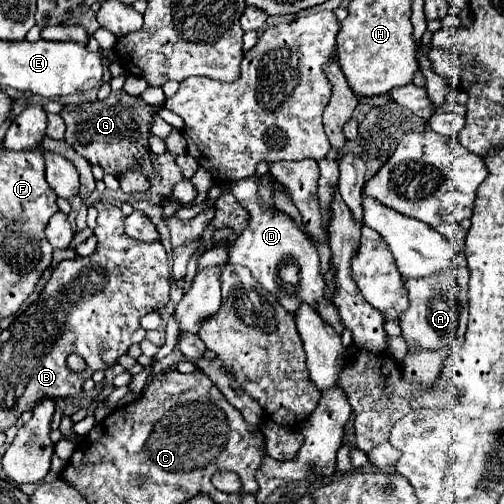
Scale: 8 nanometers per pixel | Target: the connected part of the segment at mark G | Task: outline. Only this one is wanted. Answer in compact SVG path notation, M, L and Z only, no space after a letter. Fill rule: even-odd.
M112 91L108 99L82 105L64 105L60 113L66 121L66 141L90 165L100 165L104 173L120 177L128 169L138 169L146 177L154 173L150 155L150 127L156 117L152 105L126 91Z

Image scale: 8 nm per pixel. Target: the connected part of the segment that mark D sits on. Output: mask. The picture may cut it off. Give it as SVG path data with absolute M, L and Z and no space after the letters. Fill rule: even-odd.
M248 177L242 179L234 185L232 193L236 195L236 199L248 209L250 213L250 223L244 229L244 233L234 241L234 245L230 247L230 263L238 263L238 265L246 265L252 273L252 277L272 295L276 295L278 299L288 299L286 303L282 303L282 307L296 315L296 311L300 309L302 303L308 303L312 309L318 309L318 299L324 297L324 275L320 273L320 261L318 261L318 253L314 249L314 245L306 239L306 235L296 227L296 223L282 211L272 213L270 209L266 209L260 201L258 201L258 177ZM284 261L290 261L298 267L298 287L296 287L296 295L294 297L286 297L286 291L278 289L278 269Z

